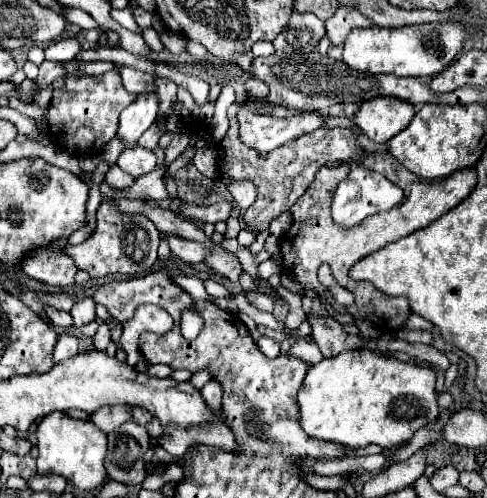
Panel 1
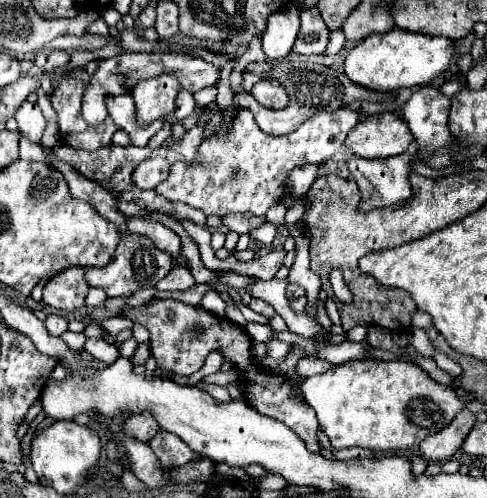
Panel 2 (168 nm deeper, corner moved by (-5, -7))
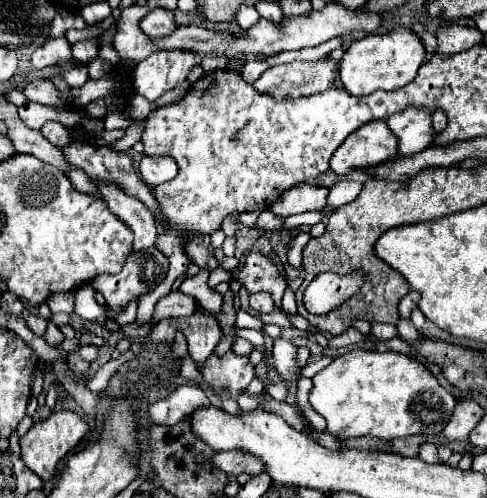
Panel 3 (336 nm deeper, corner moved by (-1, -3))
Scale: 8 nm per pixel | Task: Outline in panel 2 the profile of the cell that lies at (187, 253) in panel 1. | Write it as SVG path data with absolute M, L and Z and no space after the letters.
M128 216L126 218L126 230L138 236L144 236L156 244L156 248L170 252L174 258L180 256L180 238L174 230L166 228L164 224L144 218L144 216Z

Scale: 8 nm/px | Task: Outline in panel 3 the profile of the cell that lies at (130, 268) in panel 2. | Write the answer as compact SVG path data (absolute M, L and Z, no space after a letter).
M146 248L146 252L130 252L126 264L122 266L120 272L116 274L100 274L96 278L90 280L90 286L98 292L102 292L102 296L106 298L106 304L118 312L120 308L124 308L132 298L140 298L142 294L150 292L152 288L156 288L156 284L160 284L160 280L164 280L168 272L168 258L158 250L158 248Z

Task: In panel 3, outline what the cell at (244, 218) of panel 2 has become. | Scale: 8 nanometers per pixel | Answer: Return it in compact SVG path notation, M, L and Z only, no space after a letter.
M270 210L260 212L260 216L258 216L256 222L254 222L254 228L260 228L260 230L264 230L264 232L274 232L274 230L278 230L280 226L282 226L282 218L276 216L276 214L270 212Z

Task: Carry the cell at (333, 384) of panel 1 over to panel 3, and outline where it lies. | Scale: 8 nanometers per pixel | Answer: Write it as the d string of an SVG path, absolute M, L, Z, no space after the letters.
M352 350L312 378L312 408L326 418L328 432L338 440L372 436L396 440L406 436L436 436L448 424L456 398L416 360L398 352Z

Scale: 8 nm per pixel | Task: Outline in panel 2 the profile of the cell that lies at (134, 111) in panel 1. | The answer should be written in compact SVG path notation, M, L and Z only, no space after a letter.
M172 74L140 80L132 90L138 112L138 124L146 128L154 120L174 112L174 100L178 90L182 90L182 84Z

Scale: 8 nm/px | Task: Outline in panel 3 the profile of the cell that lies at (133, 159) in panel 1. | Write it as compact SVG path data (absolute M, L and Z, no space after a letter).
M144 156L138 166L140 178L150 188L172 180L178 174L178 166L170 156Z

